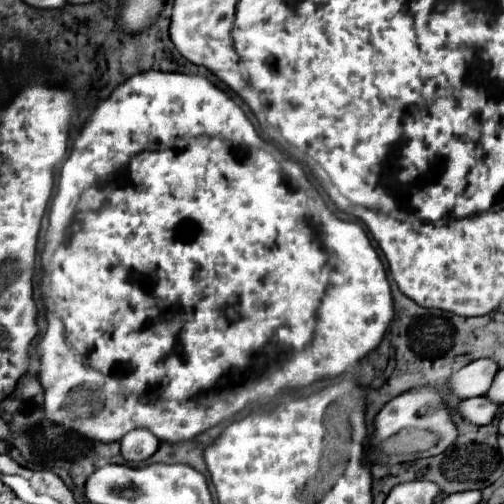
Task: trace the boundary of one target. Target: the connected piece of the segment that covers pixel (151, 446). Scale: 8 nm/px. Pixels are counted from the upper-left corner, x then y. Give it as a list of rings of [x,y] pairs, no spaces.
[[[133,429],[121,439],[121,453],[127,461],[145,461],[159,447],[159,439],[147,429]]]

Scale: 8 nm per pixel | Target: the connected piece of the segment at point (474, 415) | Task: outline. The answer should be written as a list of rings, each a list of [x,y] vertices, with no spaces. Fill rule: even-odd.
[[[471,397],[471,399],[461,401],[457,409],[463,415],[463,419],[467,419],[469,423],[489,425],[497,415],[499,405],[491,403],[491,399],[487,399],[487,397]]]

